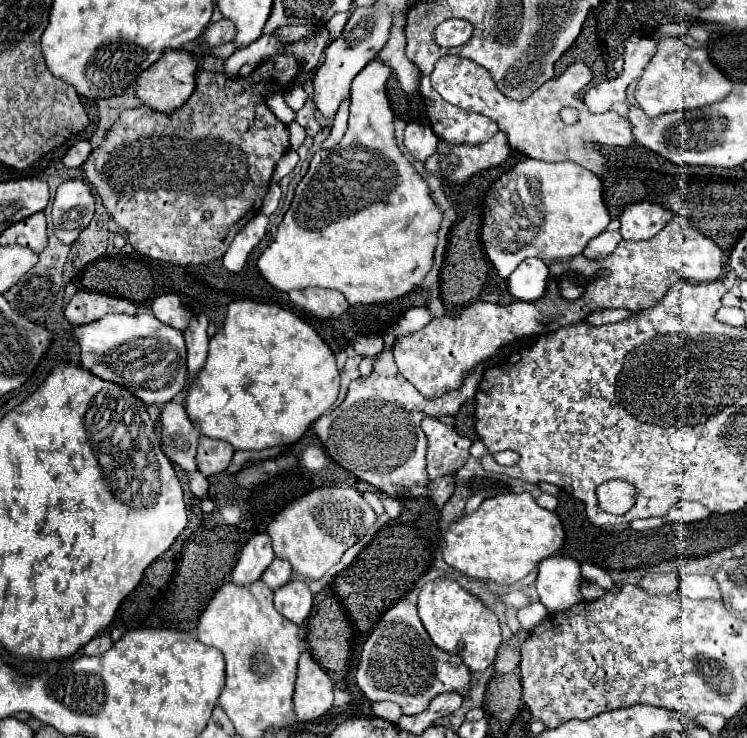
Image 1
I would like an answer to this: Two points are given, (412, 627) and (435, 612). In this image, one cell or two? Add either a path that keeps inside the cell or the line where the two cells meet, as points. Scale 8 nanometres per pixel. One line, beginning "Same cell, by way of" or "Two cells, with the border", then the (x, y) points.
Two cells, with the border (417, 603), (418, 616), (426, 632), (430, 635), (432, 642), (440, 650), (460, 656), (472, 673)

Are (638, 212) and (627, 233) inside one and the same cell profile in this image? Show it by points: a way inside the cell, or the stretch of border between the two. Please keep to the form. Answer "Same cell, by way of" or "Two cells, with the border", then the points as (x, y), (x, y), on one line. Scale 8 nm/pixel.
Same cell, by way of (629, 220), (624, 230)

